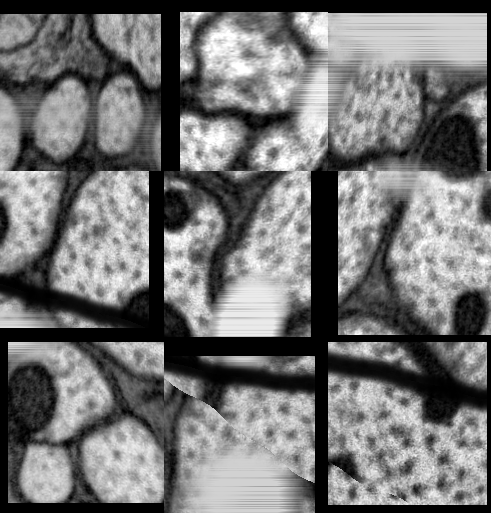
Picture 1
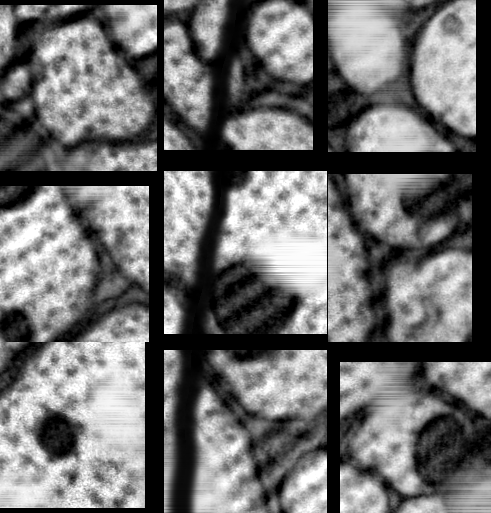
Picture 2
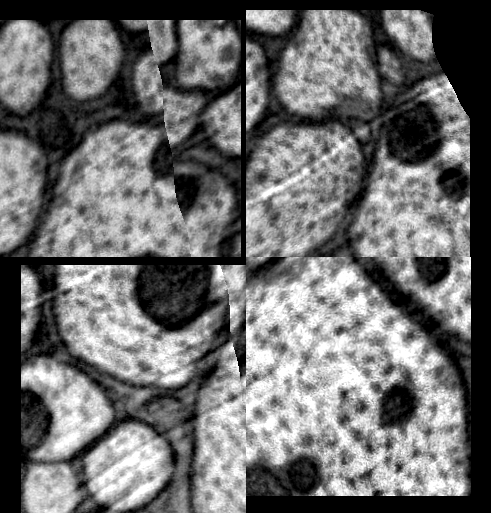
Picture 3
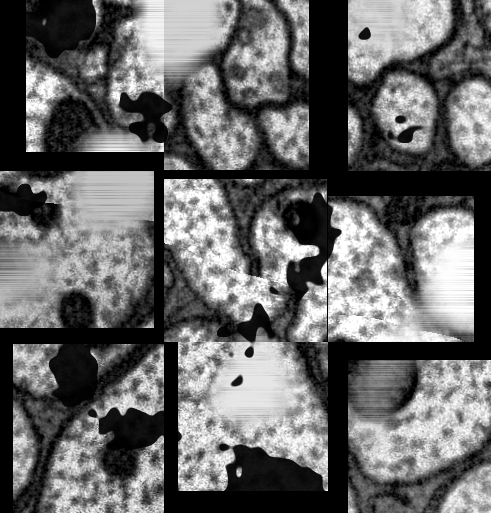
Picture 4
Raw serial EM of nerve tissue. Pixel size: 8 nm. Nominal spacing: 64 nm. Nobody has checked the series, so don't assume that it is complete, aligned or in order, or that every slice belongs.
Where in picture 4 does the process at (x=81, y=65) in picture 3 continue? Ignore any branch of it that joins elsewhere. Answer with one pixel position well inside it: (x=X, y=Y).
(x=405, y=109)

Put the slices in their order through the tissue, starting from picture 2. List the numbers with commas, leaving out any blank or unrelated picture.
2, 1, 4, 3

